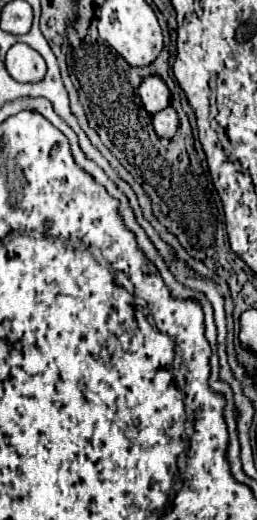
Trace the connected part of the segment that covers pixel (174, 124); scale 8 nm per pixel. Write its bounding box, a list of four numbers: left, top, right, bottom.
[152,106,180,138]

